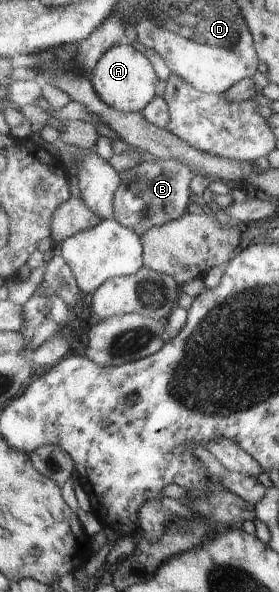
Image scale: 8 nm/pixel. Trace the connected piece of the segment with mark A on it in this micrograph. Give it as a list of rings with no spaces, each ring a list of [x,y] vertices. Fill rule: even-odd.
[[[122,42],[109,48],[98,61],[91,74],[91,81],[97,95],[112,108],[125,113],[137,113],[157,97],[157,72],[145,54]]]

